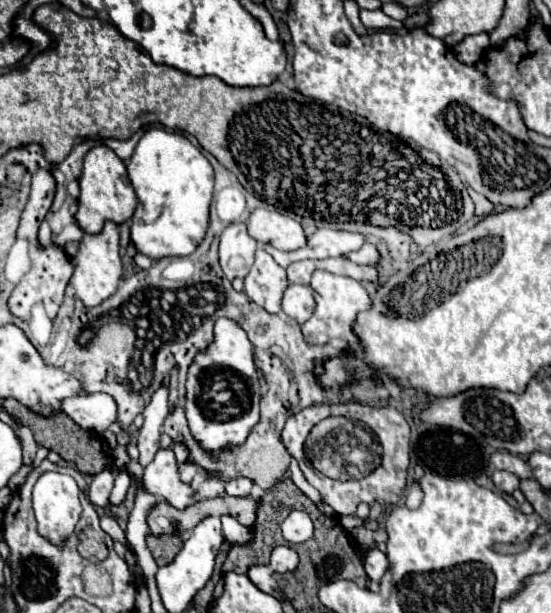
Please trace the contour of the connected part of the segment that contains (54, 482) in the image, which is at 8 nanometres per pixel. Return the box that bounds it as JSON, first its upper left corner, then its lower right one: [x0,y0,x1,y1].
[34,472,80,544]

